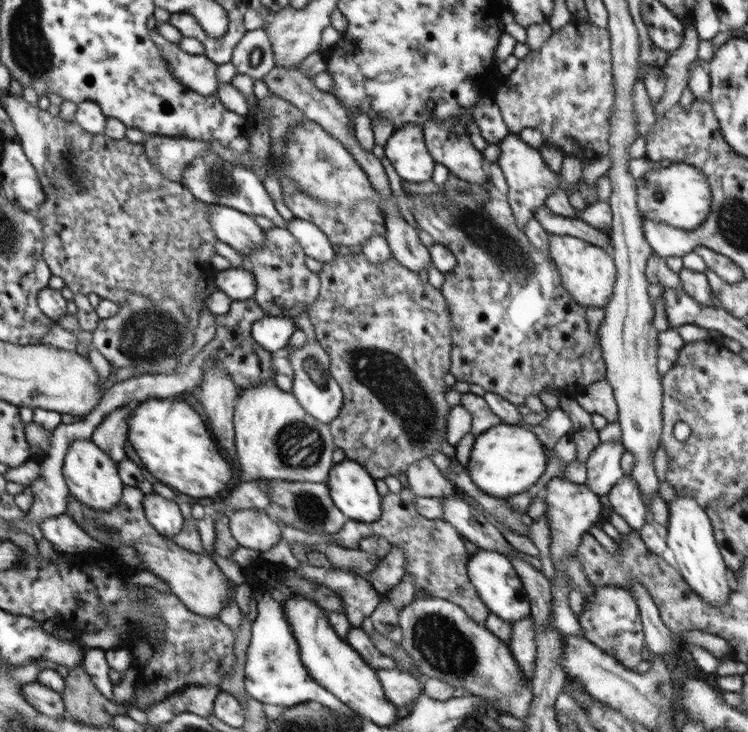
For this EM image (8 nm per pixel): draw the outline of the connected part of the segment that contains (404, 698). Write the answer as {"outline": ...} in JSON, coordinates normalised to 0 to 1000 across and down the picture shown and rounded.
{"outline":[[[532,913],[503,915],[516,954],[529,966],[549,964],[564,948],[561,932]]]}

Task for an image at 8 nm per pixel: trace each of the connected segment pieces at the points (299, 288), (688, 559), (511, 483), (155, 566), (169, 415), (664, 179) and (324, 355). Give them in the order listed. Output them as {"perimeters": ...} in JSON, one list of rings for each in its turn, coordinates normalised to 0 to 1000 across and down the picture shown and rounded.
{"perimeters":[[[[366,310],[352,314],[352,335],[337,348],[324,347],[322,366],[336,372],[342,381],[342,413],[354,423],[356,432],[394,434],[426,406],[429,383],[424,373],[412,369],[410,350],[398,329],[382,311]]],[[[905,675],[892,689],[894,694],[894,712],[890,719],[892,747],[901,755],[908,783],[920,801],[947,825],[968,828],[977,810],[972,773],[956,739],[952,712],[947,701],[930,682],[920,676]]],[[[668,577],[635,598],[624,645],[644,672],[676,680],[718,661],[727,649],[731,627],[726,607],[715,592],[693,581]]],[[[167,664],[158,690],[146,699],[126,697],[92,675],[91,694],[96,706],[122,734],[136,746],[154,751],[163,745],[176,745],[184,753],[186,762],[193,769],[186,779],[195,779],[219,794],[231,813],[251,829],[258,839],[289,846],[303,828],[309,795],[278,757],[261,755],[238,746],[225,734],[214,730],[194,706],[190,684],[193,673],[182,664]]],[[[195,546],[170,571],[172,607],[210,657],[259,680],[289,679],[310,658],[310,634],[267,566],[247,548]]],[[[906,221],[872,228],[852,246],[850,279],[861,299],[886,303],[902,314],[922,317],[944,301],[952,279],[951,254],[945,240],[929,227]]],[[[422,466],[409,467],[401,477],[390,477],[385,470],[381,477],[385,481],[385,492],[390,497],[390,505],[393,505],[389,538],[409,564],[440,581],[455,567],[455,561],[459,561],[459,537],[443,511],[443,490],[439,488],[439,481]]]]}

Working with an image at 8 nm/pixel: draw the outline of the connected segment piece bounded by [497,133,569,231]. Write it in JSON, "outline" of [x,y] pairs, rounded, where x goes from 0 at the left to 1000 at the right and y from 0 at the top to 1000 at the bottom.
{"outline":[[[679,183],[666,198],[664,224],[671,231],[679,251],[675,273],[683,281],[690,306],[701,316],[707,301],[715,298],[715,290],[729,279],[731,268],[743,258],[754,260],[755,254],[761,251],[751,245],[749,236],[741,235],[730,225],[721,204],[701,195],[693,183]]]}

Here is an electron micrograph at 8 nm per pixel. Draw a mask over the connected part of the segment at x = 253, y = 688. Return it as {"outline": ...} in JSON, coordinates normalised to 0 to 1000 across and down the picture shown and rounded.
{"outline":[[[360,807],[341,809],[344,844],[337,851],[337,872],[328,891],[328,939],[330,948],[353,962],[372,962],[390,966],[404,959],[422,958],[460,978],[469,978],[472,970],[452,956],[443,945],[428,937],[406,913],[400,898],[398,876],[393,872],[385,846],[380,843],[377,822],[362,816]]]}

